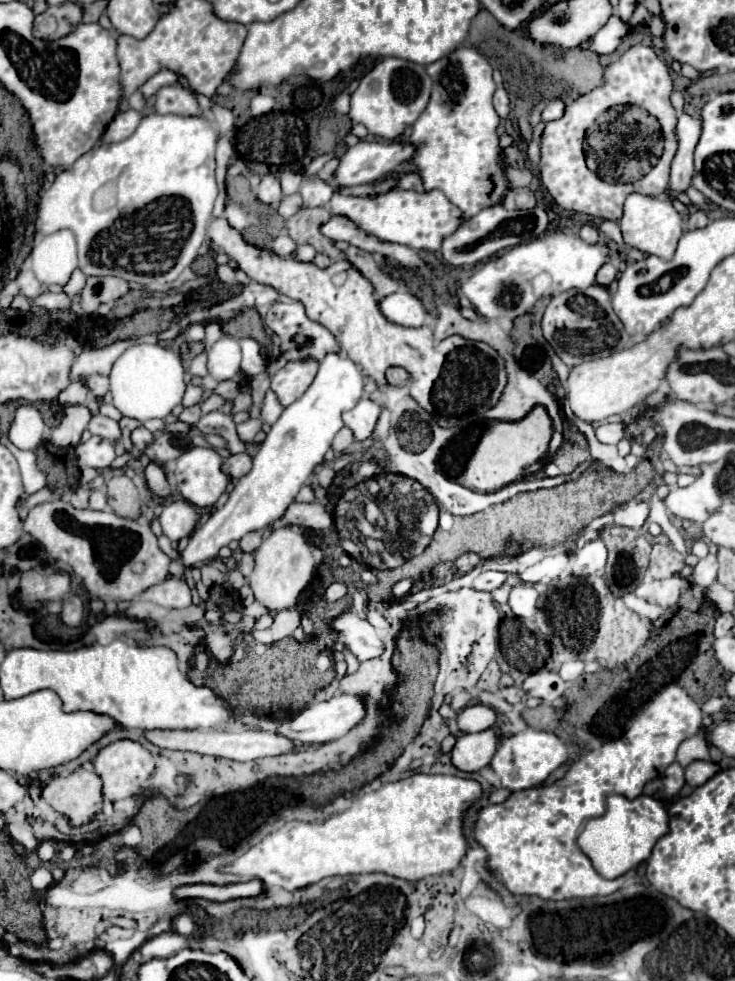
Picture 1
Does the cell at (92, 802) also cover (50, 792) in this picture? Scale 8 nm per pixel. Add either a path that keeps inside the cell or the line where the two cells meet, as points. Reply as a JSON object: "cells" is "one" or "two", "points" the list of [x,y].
{"cells":"one","points":[[71,794]]}

